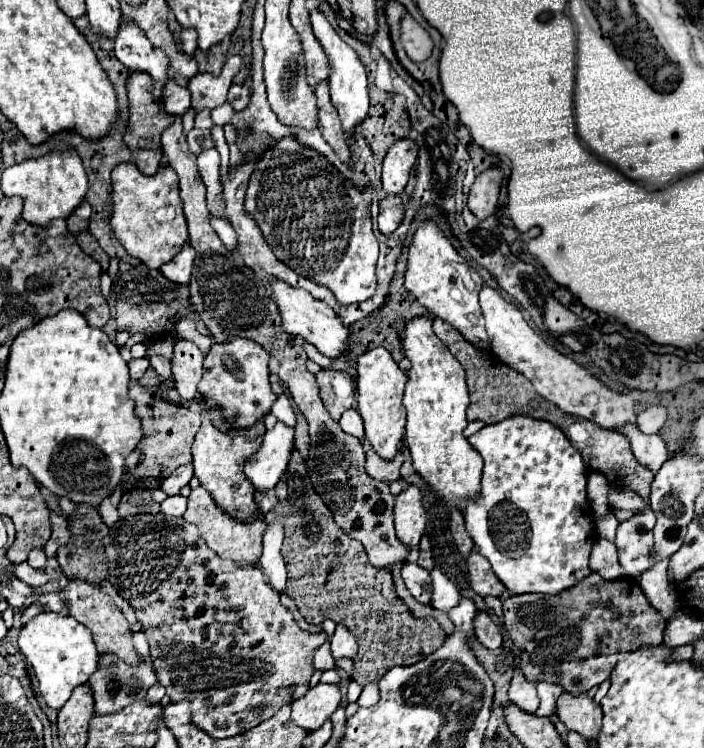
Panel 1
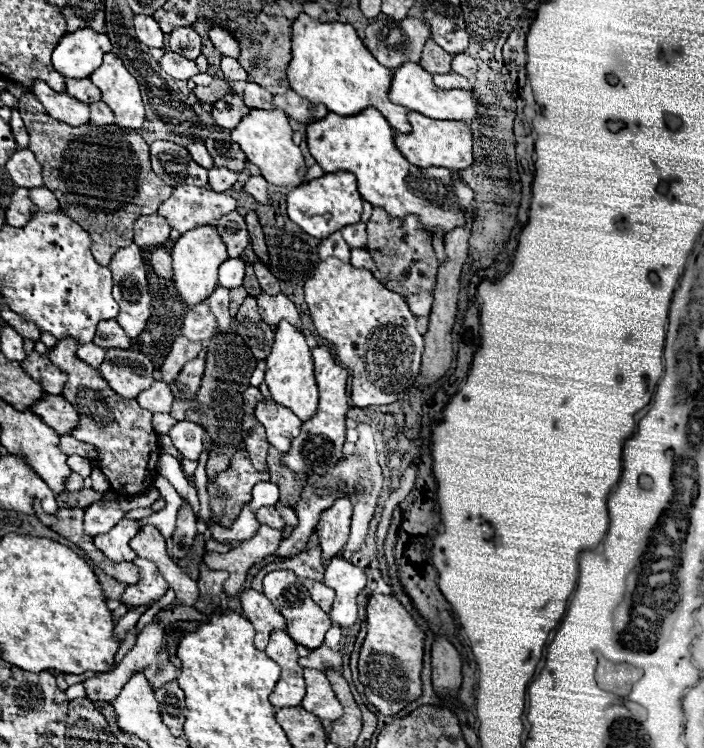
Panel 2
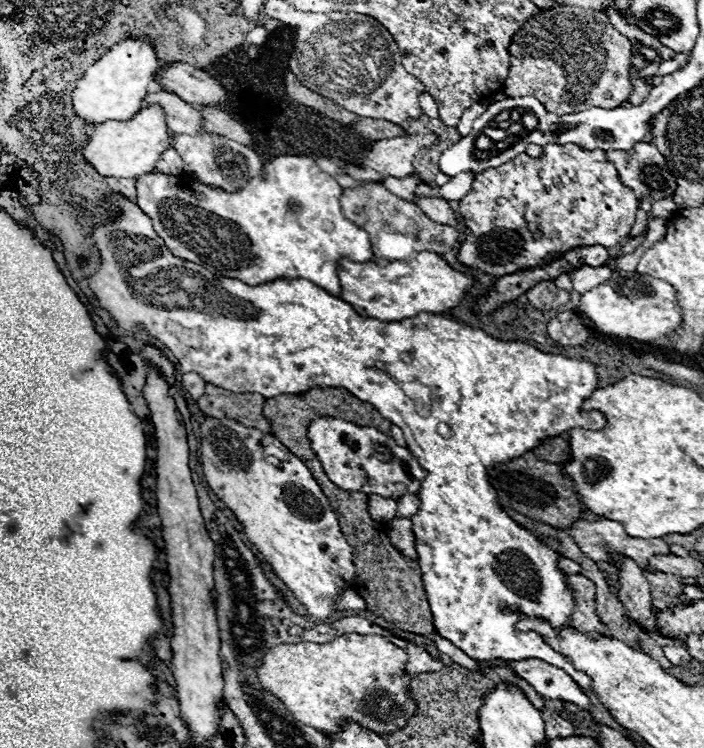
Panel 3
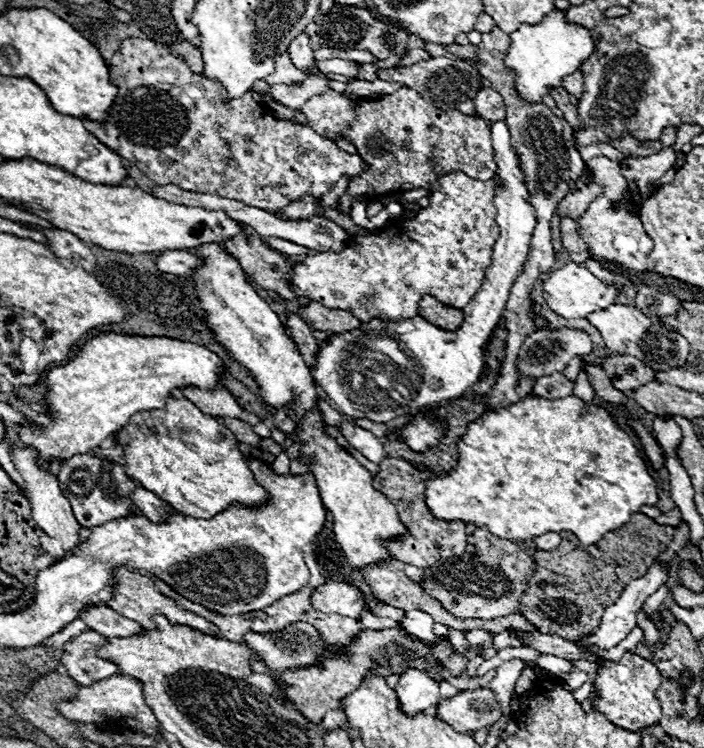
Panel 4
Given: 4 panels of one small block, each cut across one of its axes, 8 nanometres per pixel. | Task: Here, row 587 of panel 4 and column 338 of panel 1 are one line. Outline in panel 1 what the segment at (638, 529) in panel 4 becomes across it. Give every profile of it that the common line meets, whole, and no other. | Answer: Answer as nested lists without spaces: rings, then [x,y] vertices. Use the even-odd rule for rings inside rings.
[[[292,450],[288,470],[282,474],[276,486],[278,504],[264,516],[268,524],[280,522],[286,530],[284,534],[284,546],[282,556],[288,570],[288,584],[286,594],[296,602],[298,612],[304,616],[308,624],[322,624],[326,618],[334,620],[336,624],[346,626],[358,640],[358,658],[356,668],[352,672],[352,680],[356,680],[360,686],[368,686],[372,682],[378,682],[390,668],[394,666],[410,666],[432,654],[438,646],[442,646],[446,634],[440,628],[440,624],[434,618],[422,618],[418,622],[418,630],[402,630],[402,616],[394,616],[394,610],[402,610],[404,602],[394,594],[392,588],[392,576],[388,570],[374,570],[374,566],[368,564],[366,550],[358,540],[348,538],[334,522],[328,506],[322,502],[322,498],[314,492],[308,470],[304,466],[304,460],[298,450]]]

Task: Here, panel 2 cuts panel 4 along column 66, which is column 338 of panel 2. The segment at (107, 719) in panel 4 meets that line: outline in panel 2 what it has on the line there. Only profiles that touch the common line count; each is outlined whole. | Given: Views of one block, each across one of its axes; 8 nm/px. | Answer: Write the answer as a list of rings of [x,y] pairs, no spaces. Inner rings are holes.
[[[304,668],[304,680],[306,680],[306,696],[302,700],[302,708],[320,720],[338,720],[342,716],[342,706],[338,698],[332,692],[332,686],[324,672]]]

